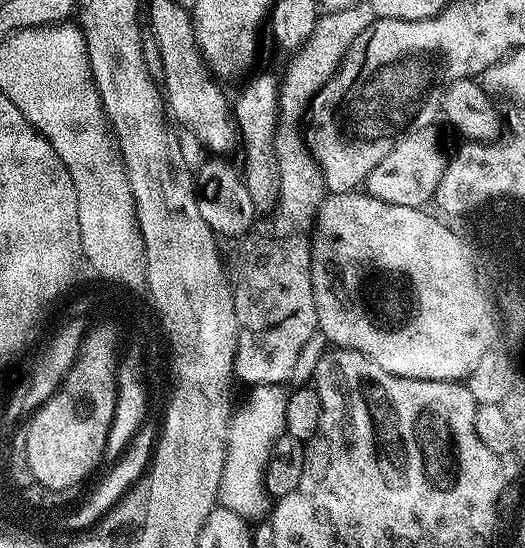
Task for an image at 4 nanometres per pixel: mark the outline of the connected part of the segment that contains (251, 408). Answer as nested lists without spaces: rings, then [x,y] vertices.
[[[263,385],[257,386],[251,390],[252,393],[249,395],[248,399],[250,403],[246,404],[244,410],[237,412],[235,417],[232,419],[231,423],[228,427],[228,454],[226,455],[226,459],[224,460],[224,470],[222,471],[222,483],[220,484],[220,495],[218,498],[219,504],[223,506],[225,509],[229,509],[230,511],[234,511],[238,515],[242,515],[246,519],[253,519],[252,517],[260,517],[269,512],[270,509],[270,501],[267,497],[267,494],[264,492],[264,467],[268,462],[268,456],[272,453],[272,445],[276,442],[276,438],[285,436],[286,430],[284,428],[284,416],[286,415],[286,403],[288,402],[288,393],[285,392],[281,386],[278,385]]]

